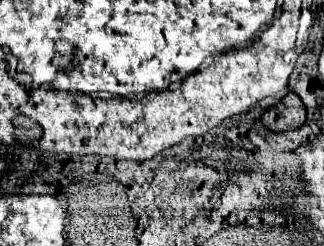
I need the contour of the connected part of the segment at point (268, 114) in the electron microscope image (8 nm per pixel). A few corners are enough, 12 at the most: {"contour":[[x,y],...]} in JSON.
{"contour":[[294,92],[262,114],[262,124],[276,132],[298,128],[306,120]]}

